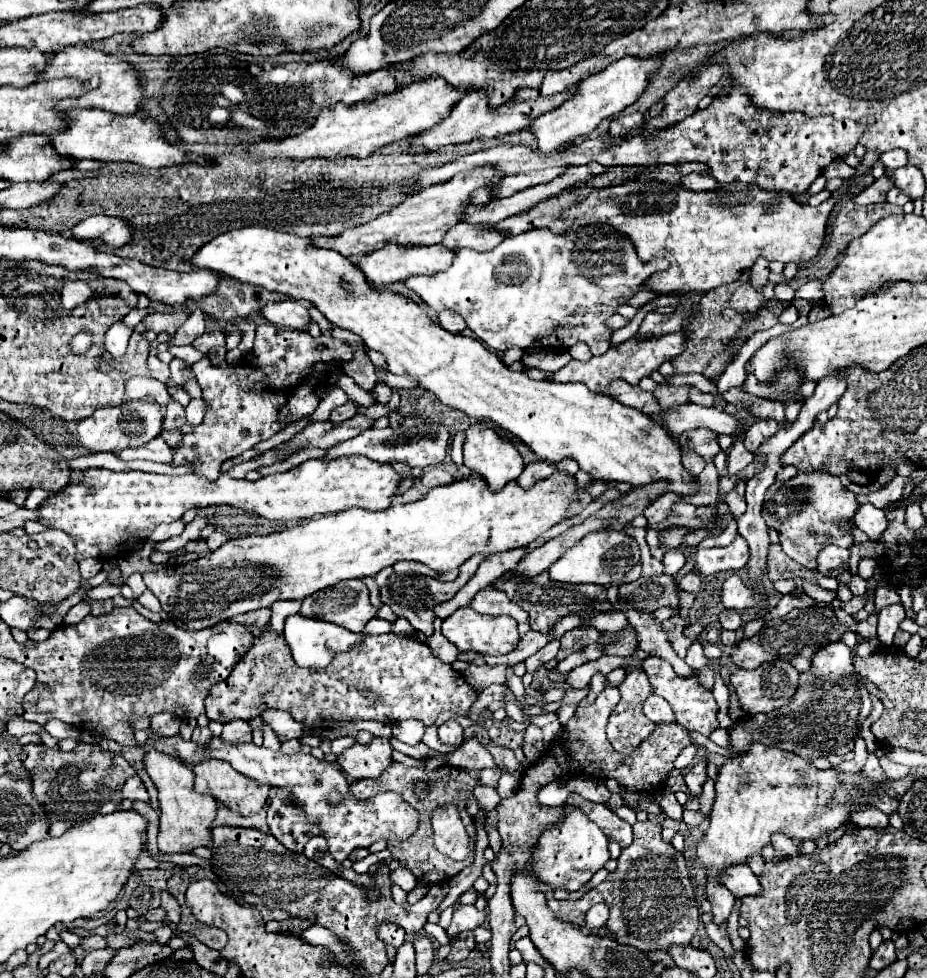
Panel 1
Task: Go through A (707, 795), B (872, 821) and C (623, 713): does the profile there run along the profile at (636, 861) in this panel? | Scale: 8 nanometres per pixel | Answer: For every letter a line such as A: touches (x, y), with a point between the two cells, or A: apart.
A: apart
B: apart
C: apart

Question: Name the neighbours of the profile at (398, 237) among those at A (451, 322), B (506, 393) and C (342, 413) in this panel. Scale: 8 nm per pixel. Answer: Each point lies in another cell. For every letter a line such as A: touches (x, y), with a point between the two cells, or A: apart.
A: apart
B: touches (328, 248)
C: apart

